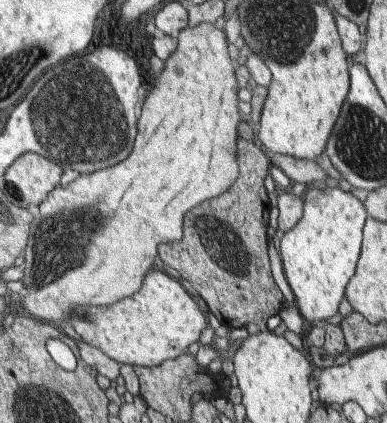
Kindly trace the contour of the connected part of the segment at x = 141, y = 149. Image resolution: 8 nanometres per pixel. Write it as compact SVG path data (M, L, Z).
M208 22L194 27L185 27L179 33L175 52L164 60L165 67L159 75L155 76L155 87L151 90L151 94L147 96L142 118L139 119L139 144L135 144L135 152L132 152L127 159L118 162L115 166L93 173L81 174L80 177L77 177L64 188L63 186L54 188L48 198L39 205L41 213L36 219L37 224L31 232L30 244L26 248L25 262L22 266L25 271L22 281L26 291L22 294L21 303L31 317L59 327L59 330L62 331L60 322L70 322L72 312L74 312L76 306L107 306L115 304L118 300L127 298L127 296L133 297L141 289L145 277L151 275L151 272L156 272L161 266L159 245L181 240L183 232L185 232L186 215L205 200L223 194L238 180L240 166L236 157L238 156L237 124L241 120L239 98L237 98L239 84L237 84L237 78L235 78L235 62L229 56L229 44L227 44L227 38L225 38L223 31L221 28L217 28L215 23Z

